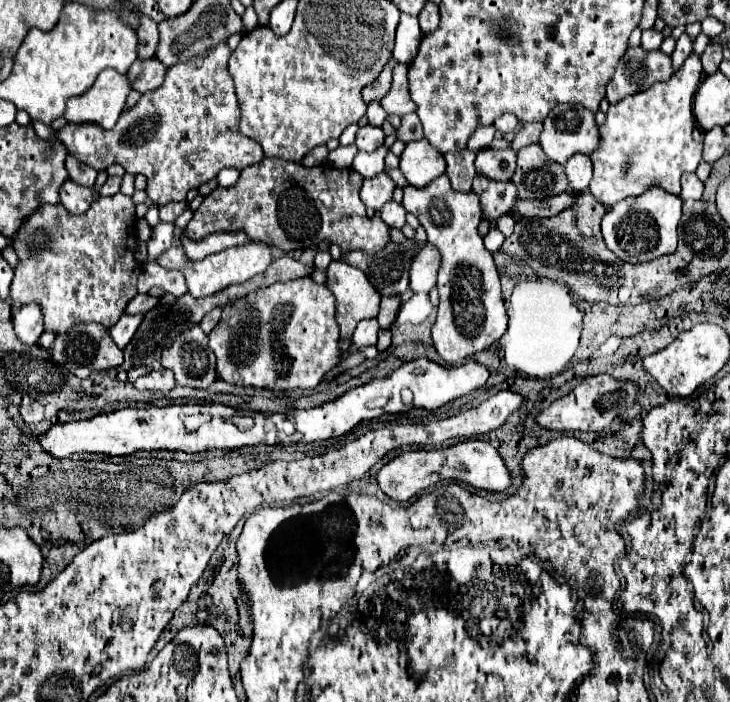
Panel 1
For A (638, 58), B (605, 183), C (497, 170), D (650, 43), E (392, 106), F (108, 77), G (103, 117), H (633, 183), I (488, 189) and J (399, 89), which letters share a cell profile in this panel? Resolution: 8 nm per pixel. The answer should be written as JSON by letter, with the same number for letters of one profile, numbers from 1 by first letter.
{"A":1,"B":2,"C":3,"D":4,"E":5,"F":6,"G":6,"H":2,"I":7,"J":5}

